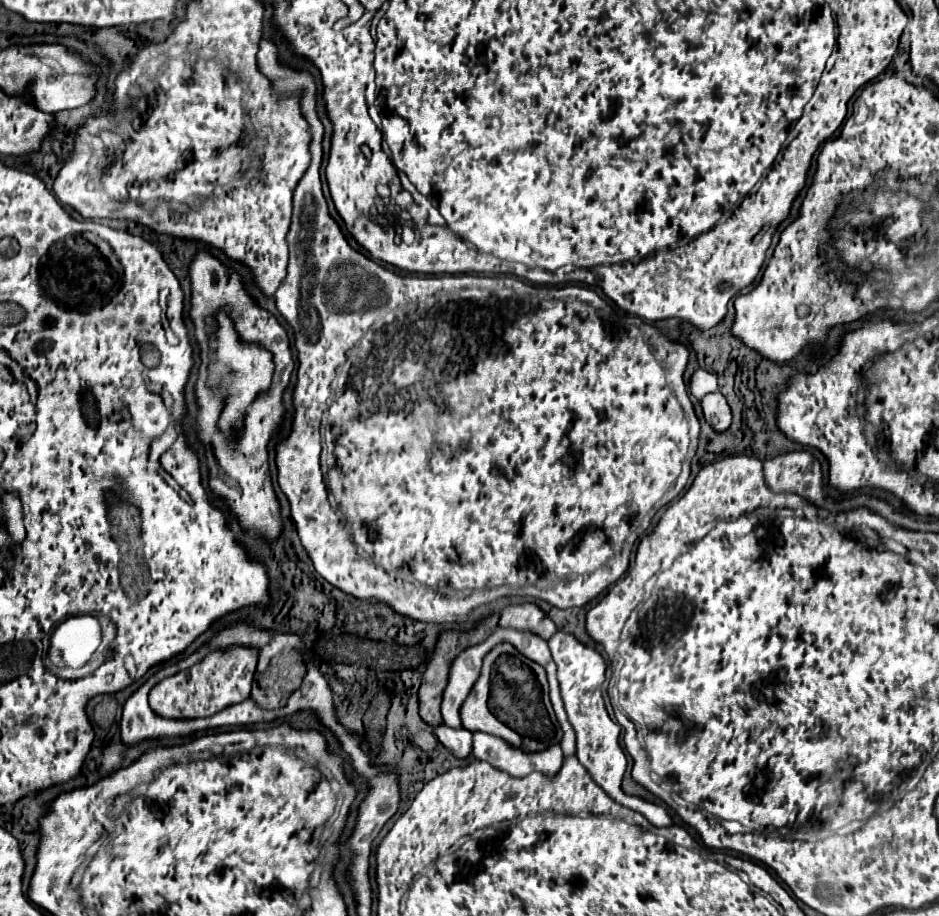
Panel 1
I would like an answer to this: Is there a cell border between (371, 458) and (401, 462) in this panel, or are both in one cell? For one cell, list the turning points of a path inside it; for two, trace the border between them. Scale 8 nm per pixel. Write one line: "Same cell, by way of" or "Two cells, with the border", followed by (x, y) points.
Same cell, by way of (382, 475)

